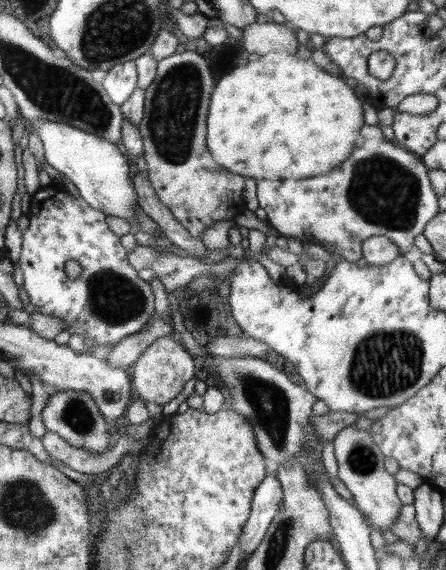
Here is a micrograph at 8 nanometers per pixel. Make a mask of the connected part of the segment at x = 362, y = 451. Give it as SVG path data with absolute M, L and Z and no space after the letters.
M354 425L342 428L332 441L338 463L338 478L353 494L354 506L358 507L368 526L385 532L398 518L402 501L397 495L396 479L384 468L385 456L372 440L371 432Z

